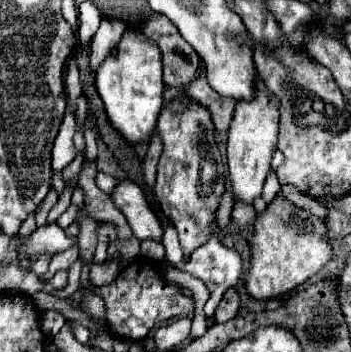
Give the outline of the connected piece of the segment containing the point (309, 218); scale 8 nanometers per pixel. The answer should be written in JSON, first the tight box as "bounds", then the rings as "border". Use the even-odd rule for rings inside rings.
{"bounds":[243,198,331,300],"border":[[[275,198],[267,204],[264,212],[255,214],[249,246],[251,264],[243,282],[245,292],[257,300],[267,300],[293,290],[315,276],[331,260],[331,244],[327,240],[325,222],[311,212],[299,212],[299,208],[283,198]]]}

